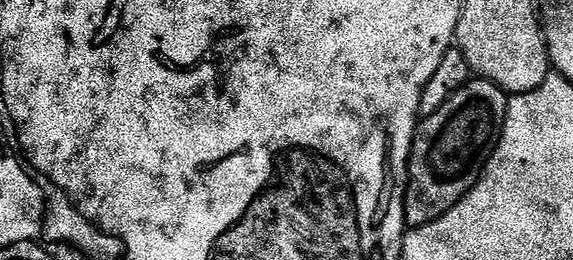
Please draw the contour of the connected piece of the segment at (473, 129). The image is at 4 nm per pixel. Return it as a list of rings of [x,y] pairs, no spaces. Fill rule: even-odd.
[[[473,79],[461,87],[434,115],[419,122],[412,155],[408,158],[408,185],[404,188],[404,223],[409,230],[421,229],[446,215],[480,181],[484,168],[500,146],[510,97],[492,81]]]

